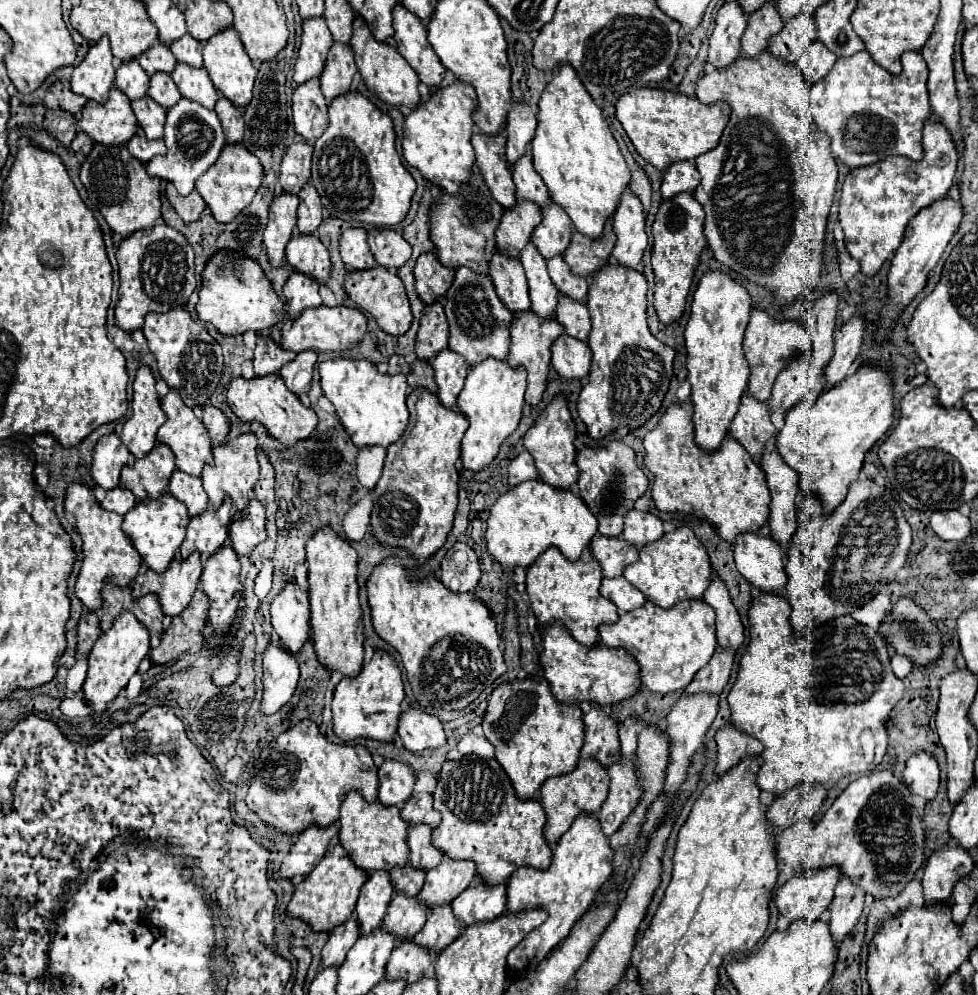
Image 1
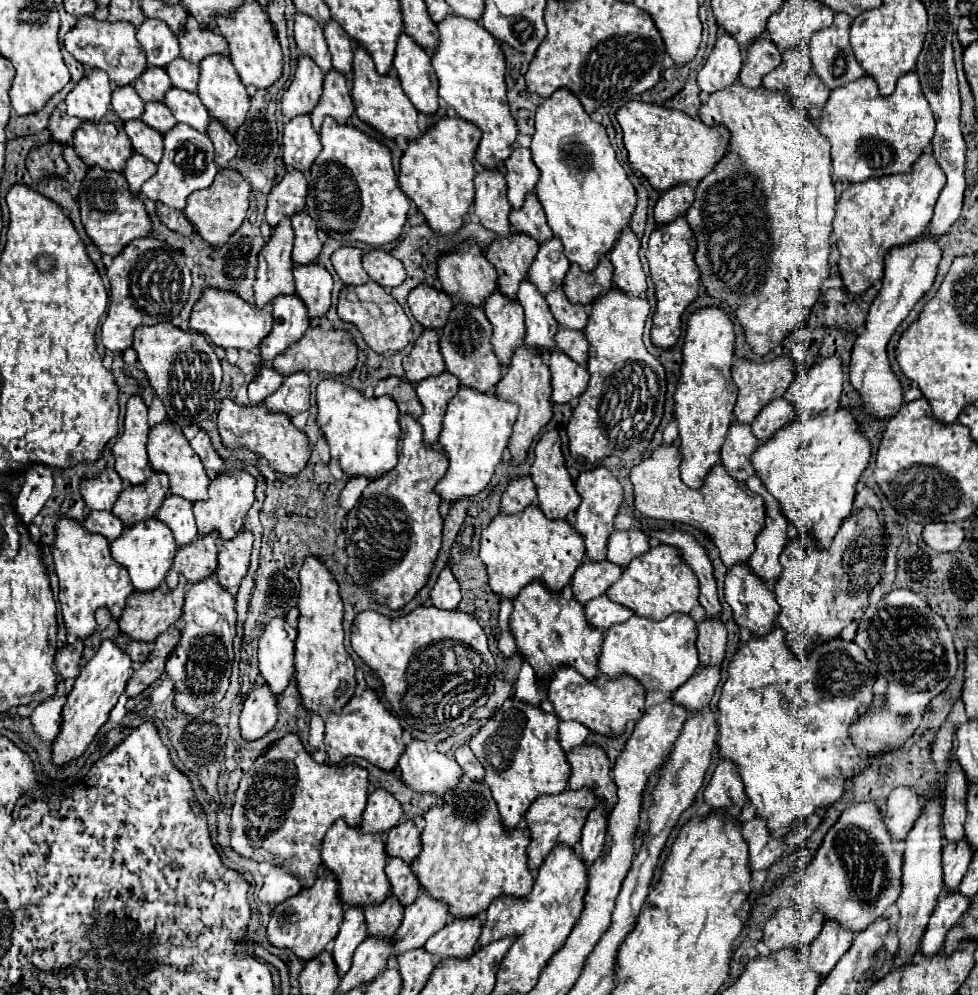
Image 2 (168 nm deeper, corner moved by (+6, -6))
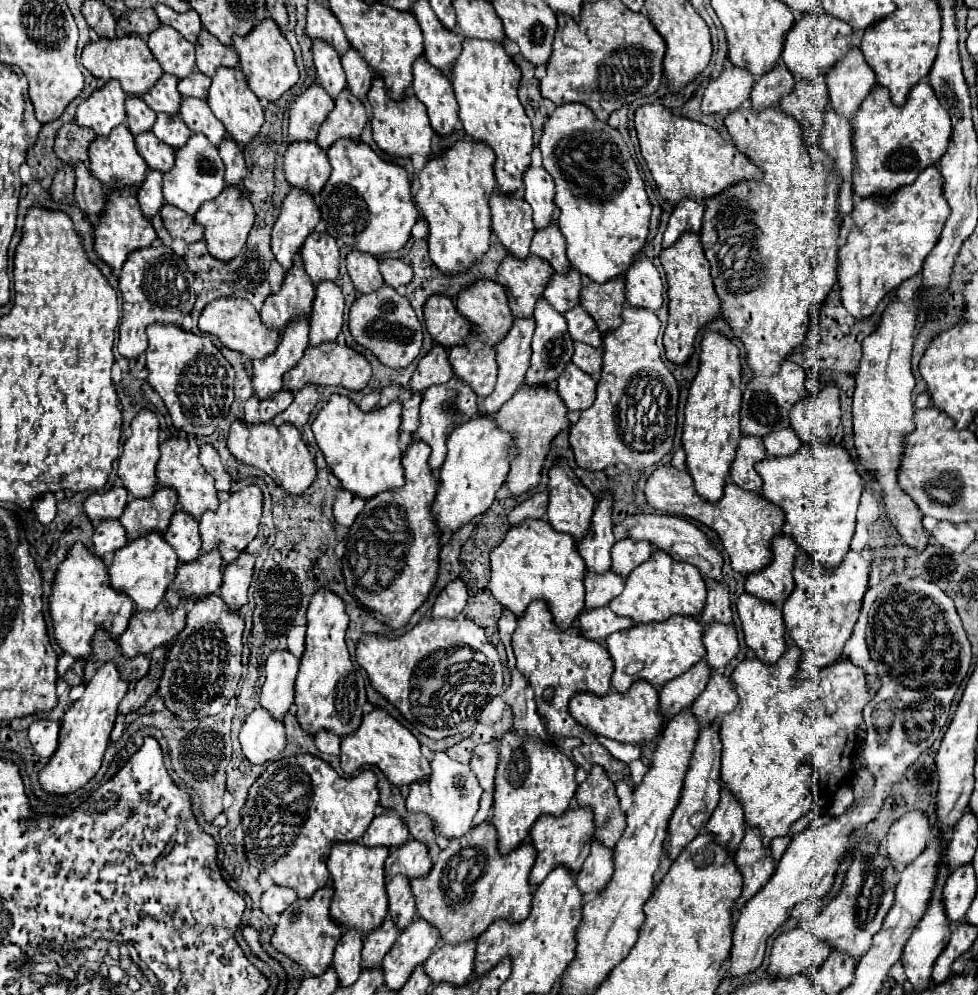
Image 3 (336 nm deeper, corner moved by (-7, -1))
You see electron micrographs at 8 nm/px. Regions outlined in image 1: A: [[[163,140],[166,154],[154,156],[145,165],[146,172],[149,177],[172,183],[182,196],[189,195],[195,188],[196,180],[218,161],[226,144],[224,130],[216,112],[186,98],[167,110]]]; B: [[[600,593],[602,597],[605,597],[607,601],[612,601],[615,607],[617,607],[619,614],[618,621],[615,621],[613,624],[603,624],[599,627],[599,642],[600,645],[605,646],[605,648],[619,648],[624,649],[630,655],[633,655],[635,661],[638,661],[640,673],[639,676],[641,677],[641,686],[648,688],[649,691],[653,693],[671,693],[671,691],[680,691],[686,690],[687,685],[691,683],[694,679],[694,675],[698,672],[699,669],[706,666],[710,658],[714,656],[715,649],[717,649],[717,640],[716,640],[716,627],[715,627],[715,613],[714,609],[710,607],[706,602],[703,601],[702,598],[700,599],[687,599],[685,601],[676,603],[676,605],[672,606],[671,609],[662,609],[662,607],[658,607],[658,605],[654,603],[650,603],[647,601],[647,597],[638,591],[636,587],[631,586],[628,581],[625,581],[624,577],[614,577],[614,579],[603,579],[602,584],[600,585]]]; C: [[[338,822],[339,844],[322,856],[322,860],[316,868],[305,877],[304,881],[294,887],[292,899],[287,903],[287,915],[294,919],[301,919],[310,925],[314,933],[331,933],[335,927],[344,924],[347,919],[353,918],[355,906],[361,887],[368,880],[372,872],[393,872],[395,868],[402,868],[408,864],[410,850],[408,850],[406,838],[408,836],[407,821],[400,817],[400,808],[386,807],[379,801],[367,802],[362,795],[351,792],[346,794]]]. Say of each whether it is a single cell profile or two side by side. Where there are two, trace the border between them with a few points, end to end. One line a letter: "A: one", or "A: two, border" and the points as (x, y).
A: one
B: two, border (647, 602), (633, 608), (620, 613)
C: two, border (338, 844), (346, 851), (353, 864), (368, 874)

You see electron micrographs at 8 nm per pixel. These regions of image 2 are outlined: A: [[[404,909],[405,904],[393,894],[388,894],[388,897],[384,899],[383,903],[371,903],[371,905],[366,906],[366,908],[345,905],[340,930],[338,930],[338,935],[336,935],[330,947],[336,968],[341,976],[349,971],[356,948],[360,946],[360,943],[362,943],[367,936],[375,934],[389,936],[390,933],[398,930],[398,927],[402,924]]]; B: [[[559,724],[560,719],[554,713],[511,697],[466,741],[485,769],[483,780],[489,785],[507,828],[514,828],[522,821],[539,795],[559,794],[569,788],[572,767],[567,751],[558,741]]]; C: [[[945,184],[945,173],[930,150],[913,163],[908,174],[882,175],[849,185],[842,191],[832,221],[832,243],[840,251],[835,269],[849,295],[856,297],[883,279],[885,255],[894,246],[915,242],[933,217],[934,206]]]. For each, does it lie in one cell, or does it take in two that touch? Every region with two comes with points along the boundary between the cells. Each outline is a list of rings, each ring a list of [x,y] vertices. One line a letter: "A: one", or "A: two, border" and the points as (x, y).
A: two, border (365, 908), (364, 915), (368, 935)
B: one
C: one

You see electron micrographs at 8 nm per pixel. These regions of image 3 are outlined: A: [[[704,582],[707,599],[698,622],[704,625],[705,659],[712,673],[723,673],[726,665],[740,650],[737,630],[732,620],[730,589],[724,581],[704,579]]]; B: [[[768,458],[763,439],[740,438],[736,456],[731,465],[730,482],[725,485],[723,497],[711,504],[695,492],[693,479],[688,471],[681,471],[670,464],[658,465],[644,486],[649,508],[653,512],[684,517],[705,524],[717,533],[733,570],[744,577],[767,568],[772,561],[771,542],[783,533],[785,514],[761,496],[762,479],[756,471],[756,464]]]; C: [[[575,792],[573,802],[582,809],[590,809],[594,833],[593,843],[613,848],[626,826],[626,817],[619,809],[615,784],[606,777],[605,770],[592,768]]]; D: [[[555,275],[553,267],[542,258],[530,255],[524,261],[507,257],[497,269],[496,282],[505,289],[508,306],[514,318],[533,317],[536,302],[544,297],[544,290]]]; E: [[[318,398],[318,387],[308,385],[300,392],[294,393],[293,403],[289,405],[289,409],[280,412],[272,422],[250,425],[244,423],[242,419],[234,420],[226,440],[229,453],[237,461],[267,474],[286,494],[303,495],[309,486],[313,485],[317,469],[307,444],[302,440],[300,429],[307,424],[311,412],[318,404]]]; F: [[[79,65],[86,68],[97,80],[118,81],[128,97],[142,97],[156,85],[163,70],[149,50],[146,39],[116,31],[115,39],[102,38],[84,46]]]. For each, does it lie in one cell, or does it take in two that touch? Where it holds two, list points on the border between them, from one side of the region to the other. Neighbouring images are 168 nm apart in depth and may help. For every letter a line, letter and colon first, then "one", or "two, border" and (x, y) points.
A: two, border (732, 623), (710, 621), (704, 625)
B: two, border (730, 482), (747, 491), (758, 492)
C: one
D: one
E: two, border (271, 423), (276, 425), (291, 424), (299, 429)
F: one

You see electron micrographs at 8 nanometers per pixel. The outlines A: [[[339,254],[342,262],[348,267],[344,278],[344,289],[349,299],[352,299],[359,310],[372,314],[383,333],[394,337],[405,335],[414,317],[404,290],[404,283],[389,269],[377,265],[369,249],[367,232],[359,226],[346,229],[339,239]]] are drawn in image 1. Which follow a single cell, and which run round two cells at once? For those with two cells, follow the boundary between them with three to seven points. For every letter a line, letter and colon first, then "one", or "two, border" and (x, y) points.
A: two, border (377, 266), (362, 270), (348, 269)

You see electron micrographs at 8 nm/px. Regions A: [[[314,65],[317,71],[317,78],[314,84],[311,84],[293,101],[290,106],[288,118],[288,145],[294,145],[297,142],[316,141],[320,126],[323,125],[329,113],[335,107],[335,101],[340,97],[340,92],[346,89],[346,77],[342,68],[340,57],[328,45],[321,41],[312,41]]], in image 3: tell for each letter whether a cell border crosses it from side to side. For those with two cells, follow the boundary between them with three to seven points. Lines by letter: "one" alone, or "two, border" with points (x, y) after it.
A: two, border (316, 80), (316, 83), (334, 101)

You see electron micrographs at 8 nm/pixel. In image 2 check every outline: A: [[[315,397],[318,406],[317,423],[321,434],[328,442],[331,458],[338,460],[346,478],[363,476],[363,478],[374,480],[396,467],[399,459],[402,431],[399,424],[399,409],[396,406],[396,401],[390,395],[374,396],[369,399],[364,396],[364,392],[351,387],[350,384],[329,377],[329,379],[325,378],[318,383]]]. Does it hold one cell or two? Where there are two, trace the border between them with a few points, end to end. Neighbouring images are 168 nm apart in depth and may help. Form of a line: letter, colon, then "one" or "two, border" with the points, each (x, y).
A: one

